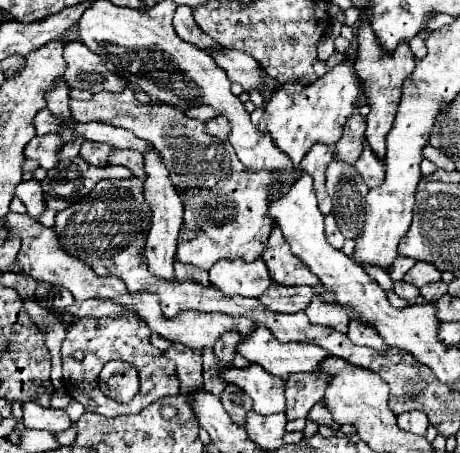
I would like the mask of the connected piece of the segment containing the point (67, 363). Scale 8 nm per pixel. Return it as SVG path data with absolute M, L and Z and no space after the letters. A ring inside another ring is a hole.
M137 316L77 318L75 326L67 328L67 338L61 348L63 380L69 396L81 402L87 412L95 412L109 418L109 416L119 416L119 412L139 414L151 402L179 394L179 380L175 376L173 362L161 356L161 350L149 342L149 336L151 336L151 330L147 330L147 326L143 326L143 322L139 322ZM75 352L83 352L83 358L75 360L73 358ZM109 360L129 360L129 364L139 370L141 388L129 404L119 406L117 402L111 402L111 398L107 398L97 386L97 376L101 372L101 366Z

